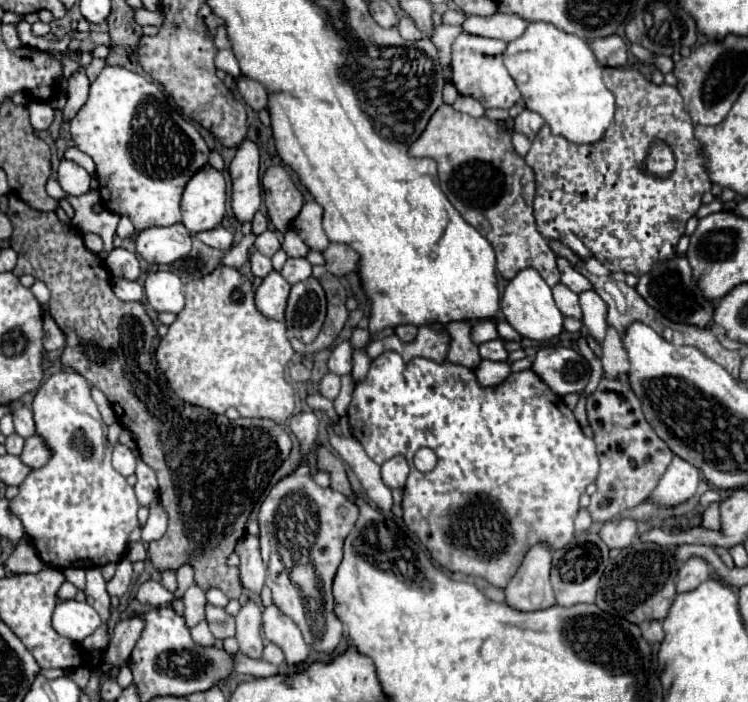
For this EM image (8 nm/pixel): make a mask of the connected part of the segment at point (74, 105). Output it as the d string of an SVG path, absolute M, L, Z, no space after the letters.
M81 68L67 80L67 104L63 108L63 122L71 122L73 116L77 116L77 112L85 106L87 96L89 96L89 80L85 76L85 68Z

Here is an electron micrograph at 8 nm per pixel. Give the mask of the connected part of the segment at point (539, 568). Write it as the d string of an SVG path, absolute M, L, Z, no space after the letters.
M541 542L529 548L517 574L505 588L507 604L517 610L543 610L555 604L555 594L549 582L551 548Z

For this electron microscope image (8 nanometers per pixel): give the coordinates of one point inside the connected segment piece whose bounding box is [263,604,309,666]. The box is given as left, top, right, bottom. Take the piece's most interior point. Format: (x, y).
(278, 628)

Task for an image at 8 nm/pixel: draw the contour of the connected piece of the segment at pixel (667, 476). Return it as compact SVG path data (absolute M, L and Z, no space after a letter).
M673 456L667 472L663 474L661 482L649 496L649 500L657 506L677 506L687 502L699 484L699 468L693 468L687 460Z

